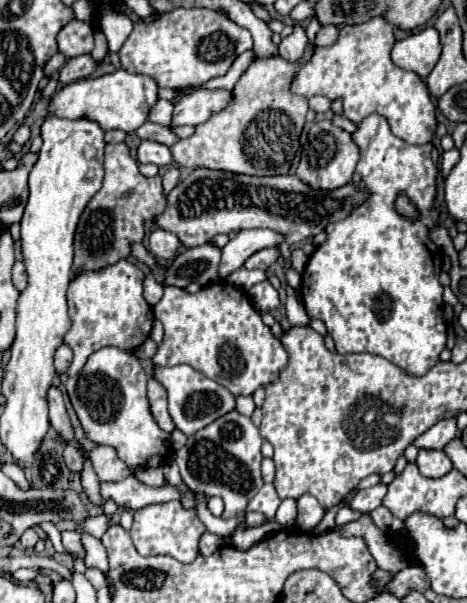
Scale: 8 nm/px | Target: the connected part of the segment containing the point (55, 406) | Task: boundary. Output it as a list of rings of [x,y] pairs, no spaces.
[[[55,385],[49,387],[47,401],[49,401],[49,419],[51,419],[51,425],[61,433],[61,437],[65,441],[77,445],[77,441],[73,441],[73,429],[71,429],[71,423],[69,423],[69,417],[67,417],[65,405],[63,405],[63,395],[61,395],[59,387],[55,387]]]

